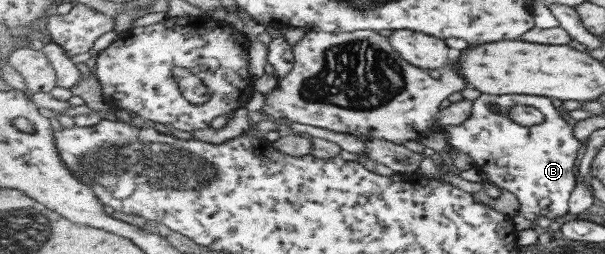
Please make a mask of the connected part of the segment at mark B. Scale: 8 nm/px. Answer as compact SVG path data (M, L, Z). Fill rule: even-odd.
M482 93L475 100L473 114L465 123L459 126L447 126L442 130L445 134L445 140L449 146L447 159L453 158L456 151L468 153L476 169L485 173L489 183L500 190L510 191L520 203L519 214L529 221L536 222L539 216L547 217L550 220L562 217L570 213L570 201L573 191L579 184L576 168L578 160L583 152L584 144L573 136L571 124L561 117L561 108L555 108L551 104L551 98L547 96L533 96L529 94L504 94L490 95ZM495 105L503 109L503 114L495 114ZM515 106L533 106L537 107L546 116L545 122L535 126L523 126L511 118L511 112Z

